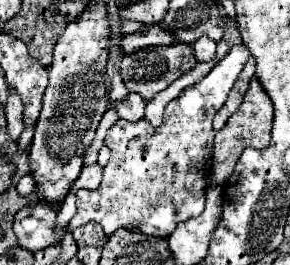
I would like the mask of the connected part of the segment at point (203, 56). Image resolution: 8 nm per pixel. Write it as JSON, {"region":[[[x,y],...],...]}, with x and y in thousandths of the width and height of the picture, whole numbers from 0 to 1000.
{"region":[[[690,140],[662,177],[669,177],[669,208],[683,230],[724,230],[745,208],[745,162],[717,140]]]}

